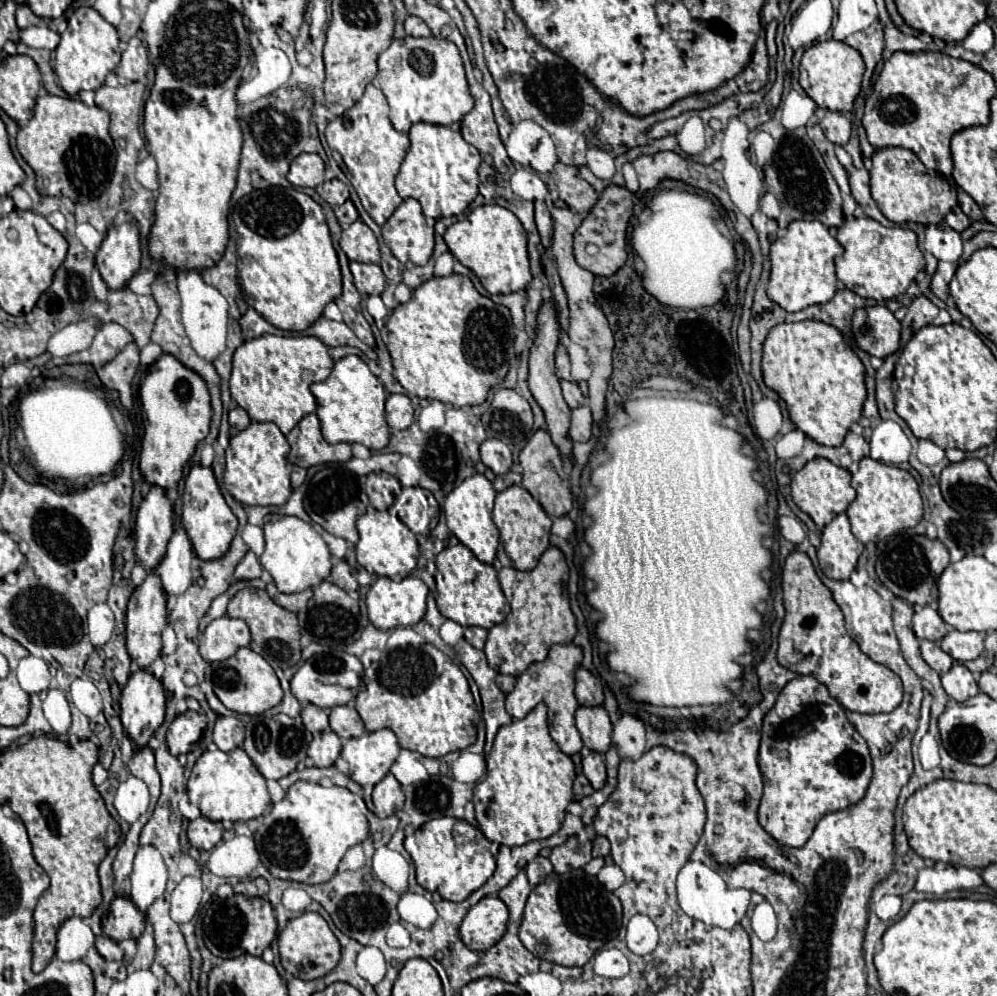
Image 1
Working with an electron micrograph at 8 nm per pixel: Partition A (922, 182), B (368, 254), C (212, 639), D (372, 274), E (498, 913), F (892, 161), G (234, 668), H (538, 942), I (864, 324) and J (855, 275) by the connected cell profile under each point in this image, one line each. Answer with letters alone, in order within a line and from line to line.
A F
B
C
D
E
G
H
I
J

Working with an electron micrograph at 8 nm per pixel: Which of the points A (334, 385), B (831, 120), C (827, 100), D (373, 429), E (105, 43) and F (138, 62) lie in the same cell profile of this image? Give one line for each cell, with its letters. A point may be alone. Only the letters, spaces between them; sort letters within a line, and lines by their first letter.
A D
B
C
E
F

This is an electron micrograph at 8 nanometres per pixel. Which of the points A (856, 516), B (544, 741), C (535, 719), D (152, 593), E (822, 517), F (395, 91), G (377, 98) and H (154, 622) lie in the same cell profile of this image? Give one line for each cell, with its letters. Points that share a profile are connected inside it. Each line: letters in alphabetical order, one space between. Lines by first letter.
A
B C
D H
E
F
G

